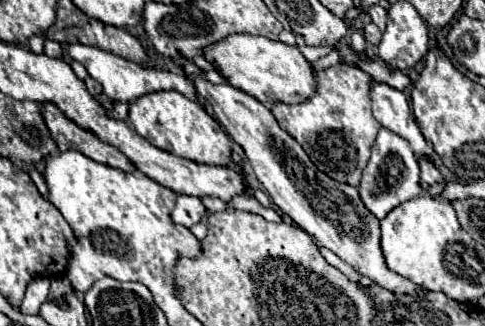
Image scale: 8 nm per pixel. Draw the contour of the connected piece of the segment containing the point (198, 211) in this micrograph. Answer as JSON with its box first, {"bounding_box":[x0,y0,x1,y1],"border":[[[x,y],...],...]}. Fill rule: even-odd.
{"bounding_box":[171,195,205,227],"border":[[[177,195],[177,205],[171,213],[171,219],[175,225],[185,225],[185,227],[193,227],[195,223],[199,223],[205,215],[205,207],[201,203],[201,199],[197,197],[189,197],[189,195]]]}

